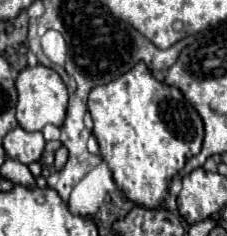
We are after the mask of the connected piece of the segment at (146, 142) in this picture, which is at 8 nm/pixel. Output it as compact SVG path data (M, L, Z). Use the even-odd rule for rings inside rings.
M145 62L109 84L95 86L89 94L89 114L101 156L109 164L115 184L125 190L129 200L145 208L163 202L171 178L201 150L201 116L185 102L179 88L155 80Z

